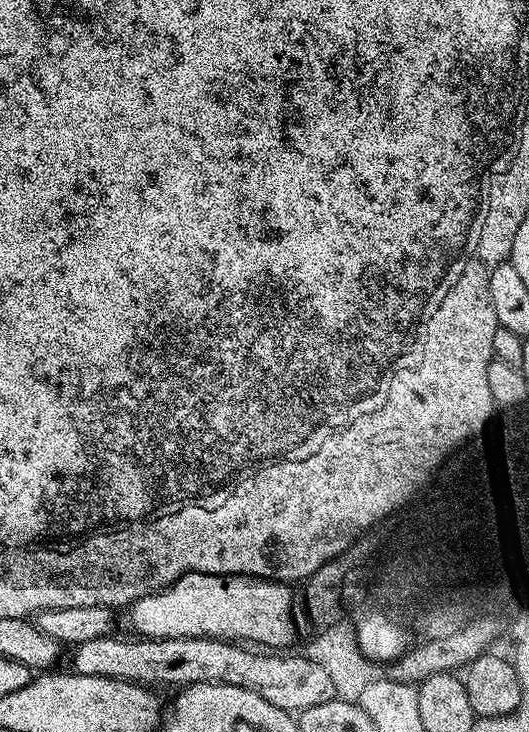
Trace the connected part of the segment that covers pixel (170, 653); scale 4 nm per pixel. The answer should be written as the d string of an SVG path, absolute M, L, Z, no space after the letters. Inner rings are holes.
M109 634L102 638L94 638L90 642L75 645L72 656L71 671L77 676L101 676L111 680L128 680L131 684L157 686L156 684L176 684L187 686L189 684L229 684L242 686L242 690L251 690L258 693L270 706L278 706L282 710L293 714L304 712L310 706L322 706L322 702L337 699L337 692L333 679L324 667L318 666L301 654L264 654L268 656L255 656L253 649L241 646L236 642L227 640L211 640L208 636L195 636L194 638L166 638L165 640L149 640L147 638L131 638L132 640L119 640L116 634Z

